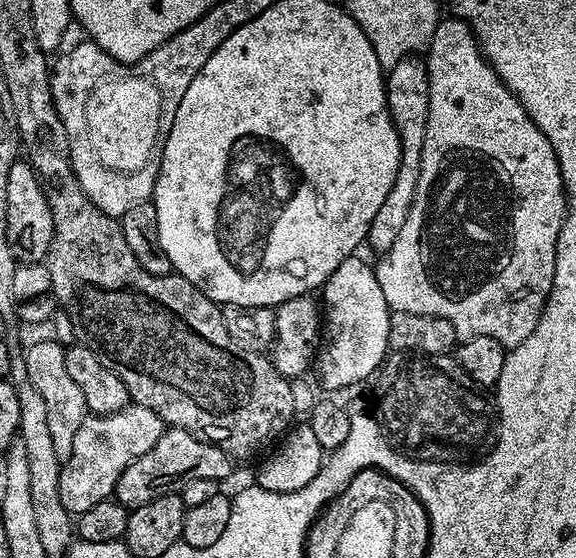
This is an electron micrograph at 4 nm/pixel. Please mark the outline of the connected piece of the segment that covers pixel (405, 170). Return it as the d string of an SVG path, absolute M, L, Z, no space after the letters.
M418 56L401 58L395 66L389 67L386 79L386 99L390 104L390 115L400 136L400 168L396 168L396 180L384 204L380 204L376 217L370 225L368 246L378 252L392 248L416 196L416 184L420 180L420 156L424 156L424 136L428 132L428 68L425 61Z

